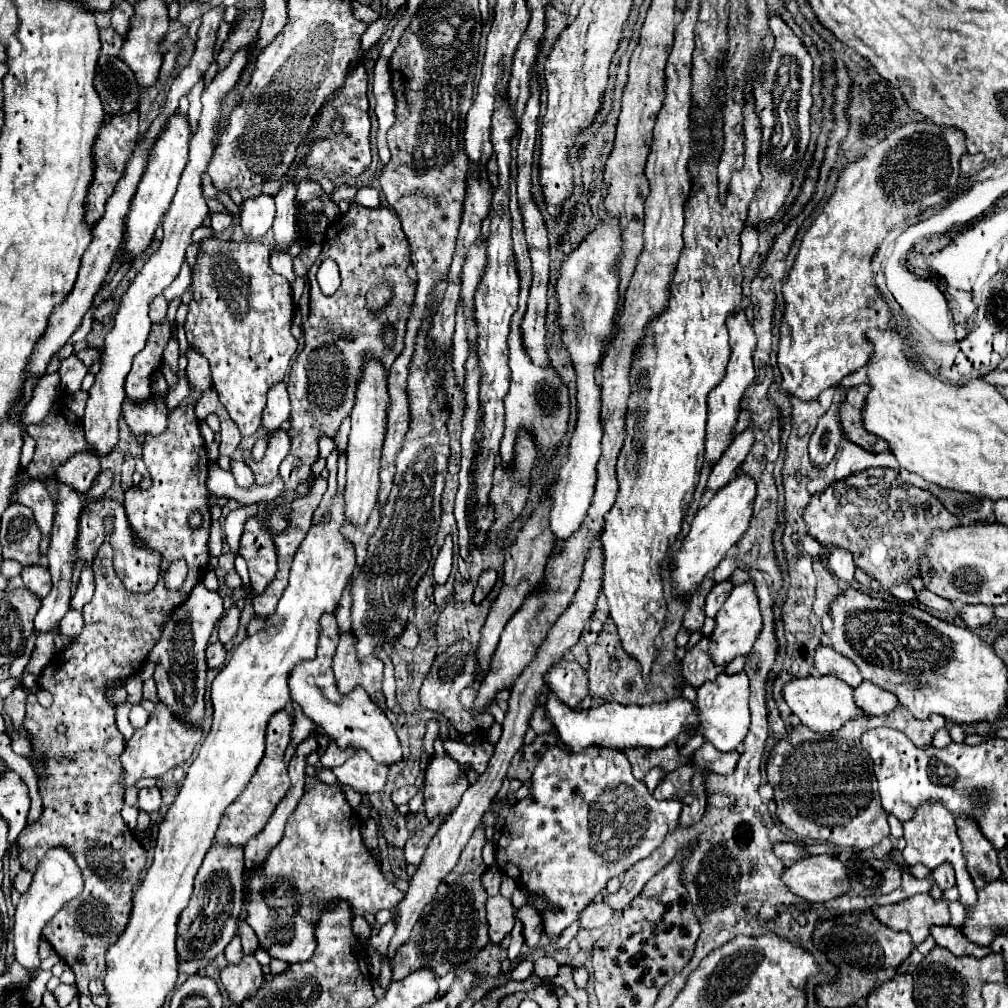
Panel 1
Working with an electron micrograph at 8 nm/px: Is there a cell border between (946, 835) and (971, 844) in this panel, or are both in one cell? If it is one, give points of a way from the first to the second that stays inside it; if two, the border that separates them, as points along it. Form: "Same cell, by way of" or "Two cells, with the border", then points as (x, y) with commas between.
Two cells, with the border (955, 818), (958, 837), (962, 844), (967, 868), (977, 890)

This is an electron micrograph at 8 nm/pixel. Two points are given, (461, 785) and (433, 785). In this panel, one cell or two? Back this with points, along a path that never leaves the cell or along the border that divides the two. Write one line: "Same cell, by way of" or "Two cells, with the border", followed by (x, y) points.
Same cell, by way of (435, 787)

